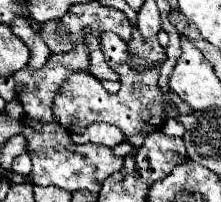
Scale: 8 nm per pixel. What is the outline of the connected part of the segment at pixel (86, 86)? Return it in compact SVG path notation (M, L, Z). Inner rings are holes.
M101 32L99 38L101 38L101 50L107 56L109 68L113 68L113 72L119 74L121 90L117 94L109 94L101 86L101 82L95 80L93 76L73 74L73 78L69 78L69 82L65 82L65 86L61 86L61 94L57 94L55 104L53 104L53 114L57 114L57 122L61 126L65 126L69 132L77 132L77 134L81 134L93 122L107 122L107 124L121 128L123 134L127 136L127 140L135 146L135 150L125 156L123 172L137 174L135 154L141 148L143 138L147 134L159 130L165 122L165 110L163 110L165 102L161 98L161 90L157 84L159 70L157 68L151 68L147 72L131 70L127 64L123 64L123 60L131 58L131 54L127 52L127 44L121 38L117 38L117 34L113 34L113 32Z

